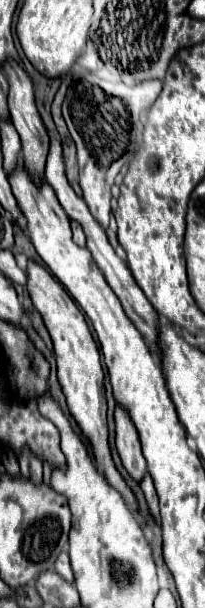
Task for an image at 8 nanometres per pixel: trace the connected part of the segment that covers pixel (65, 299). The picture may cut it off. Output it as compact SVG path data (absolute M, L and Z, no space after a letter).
M29 261L27 265L27 289L33 299L35 309L41 313L43 323L53 339L53 349L55 349L55 359L57 359L57 373L59 373L59 383L63 387L63 393L67 397L67 407L71 417L77 421L81 433L87 437L93 457L97 465L101 467L103 475L107 477L107 483L121 493L125 503L131 507L135 515L139 515L139 503L123 475L117 471L111 449L109 449L109 427L107 427L107 401L105 401L105 373L101 367L101 353L97 349L97 343L91 337L91 331L85 323L85 317L81 309L75 305L71 295L47 273L41 265Z

